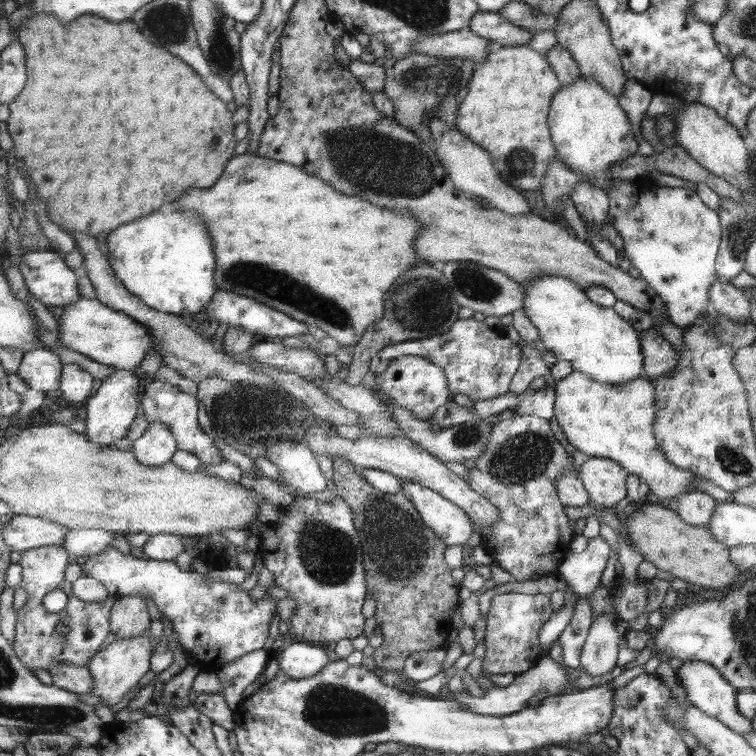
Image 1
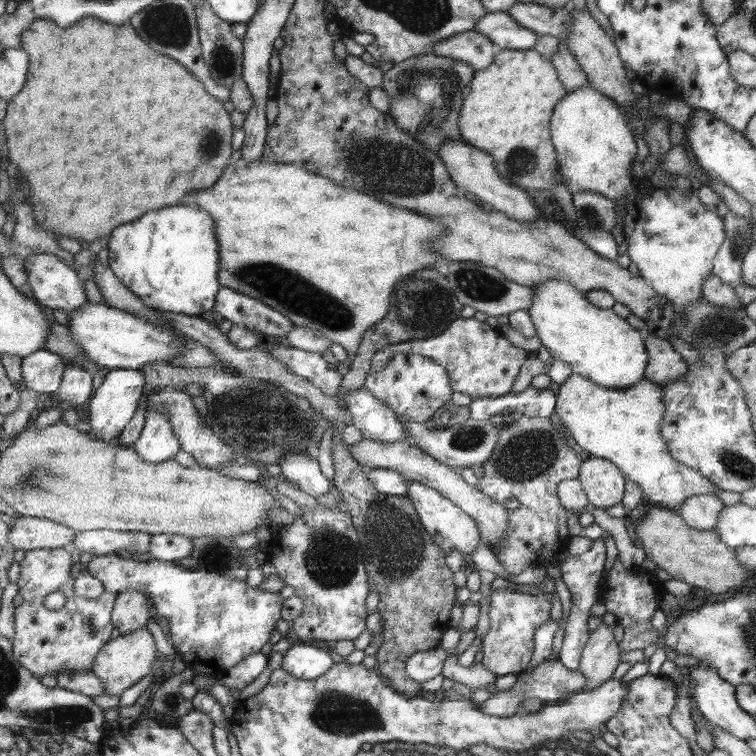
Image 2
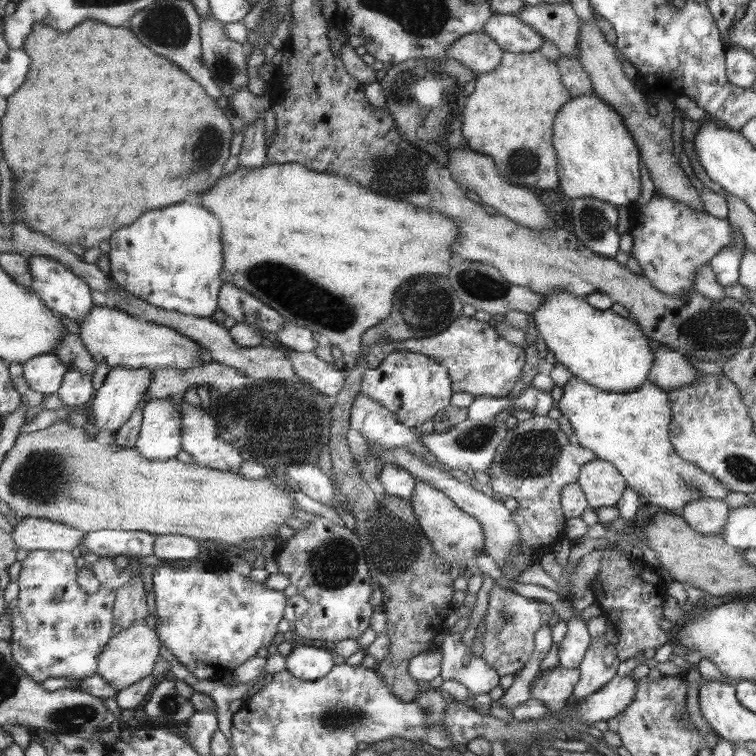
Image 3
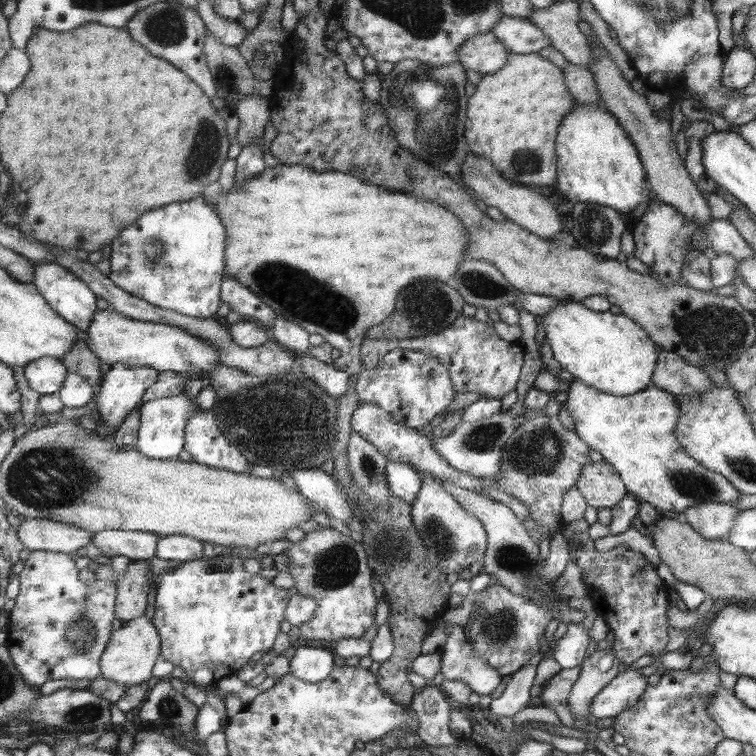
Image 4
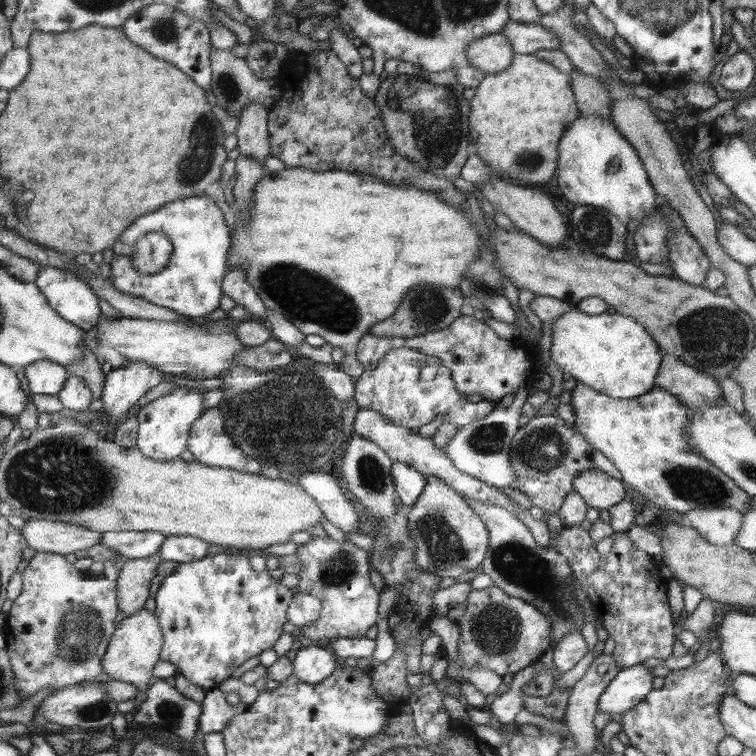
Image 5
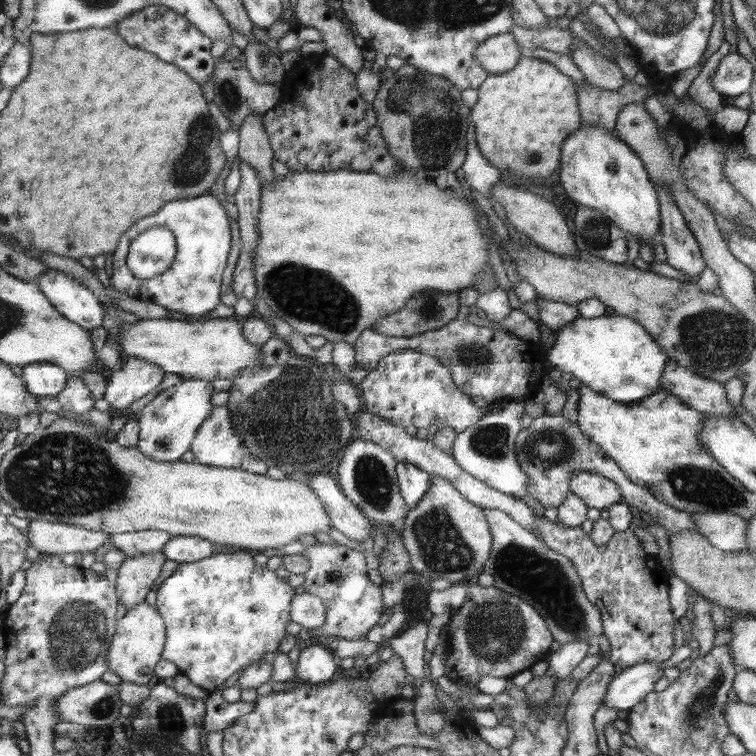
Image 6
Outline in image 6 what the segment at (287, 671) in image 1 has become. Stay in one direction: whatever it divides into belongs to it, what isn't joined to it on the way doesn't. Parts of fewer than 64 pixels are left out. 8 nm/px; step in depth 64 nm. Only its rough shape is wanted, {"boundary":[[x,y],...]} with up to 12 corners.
{"boundary":[[321,642],[300,647],[294,679],[329,682],[337,671]]}

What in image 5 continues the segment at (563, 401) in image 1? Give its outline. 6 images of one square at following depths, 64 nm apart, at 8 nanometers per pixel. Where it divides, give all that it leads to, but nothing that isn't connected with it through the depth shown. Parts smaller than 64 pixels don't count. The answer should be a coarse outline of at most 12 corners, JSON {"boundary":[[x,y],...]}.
{"boundary":[[576,383],[583,438],[625,487],[680,514],[751,509],[746,491],[695,451],[687,407]]}

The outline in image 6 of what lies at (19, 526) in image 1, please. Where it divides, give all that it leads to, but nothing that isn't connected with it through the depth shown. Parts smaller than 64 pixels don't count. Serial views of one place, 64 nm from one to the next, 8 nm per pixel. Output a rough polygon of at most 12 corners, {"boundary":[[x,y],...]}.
{"boundary":[[31,521],[40,553],[93,553],[110,534],[62,522]]}

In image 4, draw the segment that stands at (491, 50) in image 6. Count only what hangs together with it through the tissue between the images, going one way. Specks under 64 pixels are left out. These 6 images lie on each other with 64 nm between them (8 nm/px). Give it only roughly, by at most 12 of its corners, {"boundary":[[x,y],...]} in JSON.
{"boundary":[[489,31],[457,50],[463,68],[484,75],[502,69],[508,53]]}

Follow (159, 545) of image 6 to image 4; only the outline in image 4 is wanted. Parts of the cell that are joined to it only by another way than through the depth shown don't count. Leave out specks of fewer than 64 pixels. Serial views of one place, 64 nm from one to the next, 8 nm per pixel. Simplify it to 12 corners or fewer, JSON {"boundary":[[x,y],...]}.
{"boundary":[[105,530],[91,542],[106,557],[151,559],[159,535]]}

